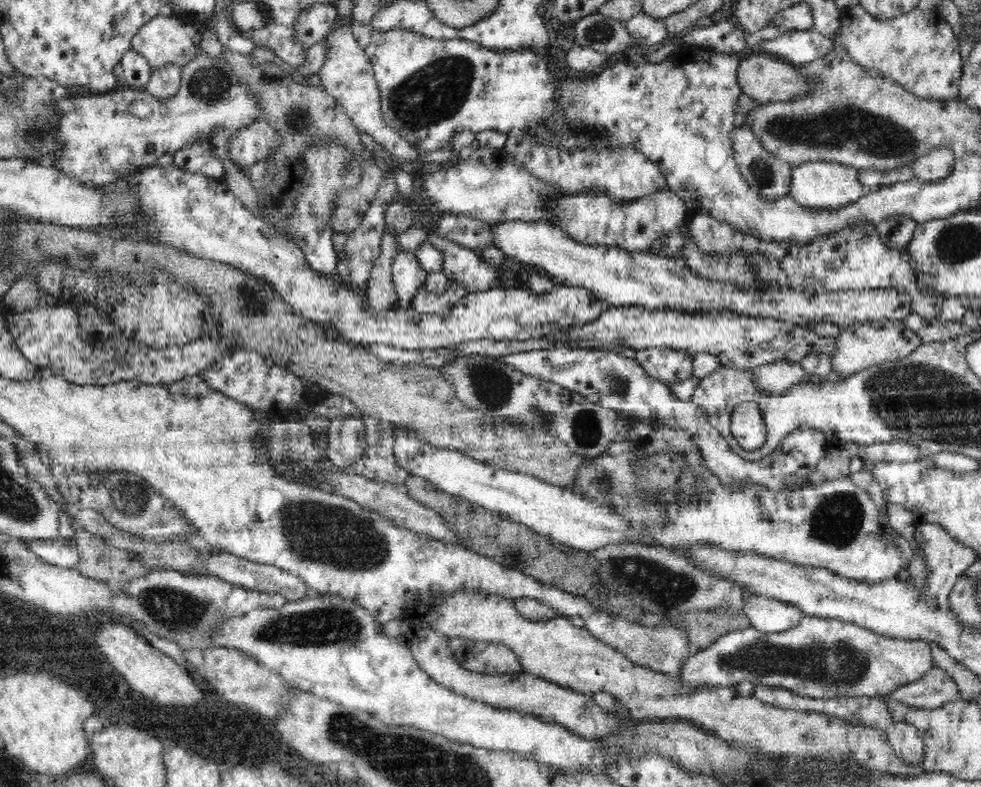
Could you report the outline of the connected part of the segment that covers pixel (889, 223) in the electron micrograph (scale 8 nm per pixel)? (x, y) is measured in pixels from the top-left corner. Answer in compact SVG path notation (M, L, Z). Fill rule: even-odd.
M890 216L884 222L878 224L880 240L887 248L894 250L905 250L915 235L918 222L909 216Z

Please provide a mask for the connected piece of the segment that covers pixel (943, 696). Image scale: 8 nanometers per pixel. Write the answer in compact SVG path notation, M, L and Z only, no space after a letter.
M934 664L934 668L926 676L894 689L885 696L884 700L894 700L910 707L935 709L959 698L955 680Z

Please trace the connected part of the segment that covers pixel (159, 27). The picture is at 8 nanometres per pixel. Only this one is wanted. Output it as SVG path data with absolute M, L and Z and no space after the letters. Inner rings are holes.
M161 13L151 18L140 28L138 34L134 35L132 40L132 50L142 54L148 60L150 66L155 70L160 70L168 62L173 62L181 69L188 62L195 60L201 54L200 40L206 28L204 21L196 23L186 22L178 16L172 16L170 13Z

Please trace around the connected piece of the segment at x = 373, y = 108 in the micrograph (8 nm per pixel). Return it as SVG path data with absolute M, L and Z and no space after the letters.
M338 15L331 31L325 34L323 41L328 47L328 56L318 73L321 87L344 107L346 114L353 120L359 131L373 136L376 142L381 143L383 150L387 150L399 163L414 161L420 156L420 152L382 118L378 83L372 64L365 55L364 48L358 44L353 35L352 26L353 23L346 17Z

